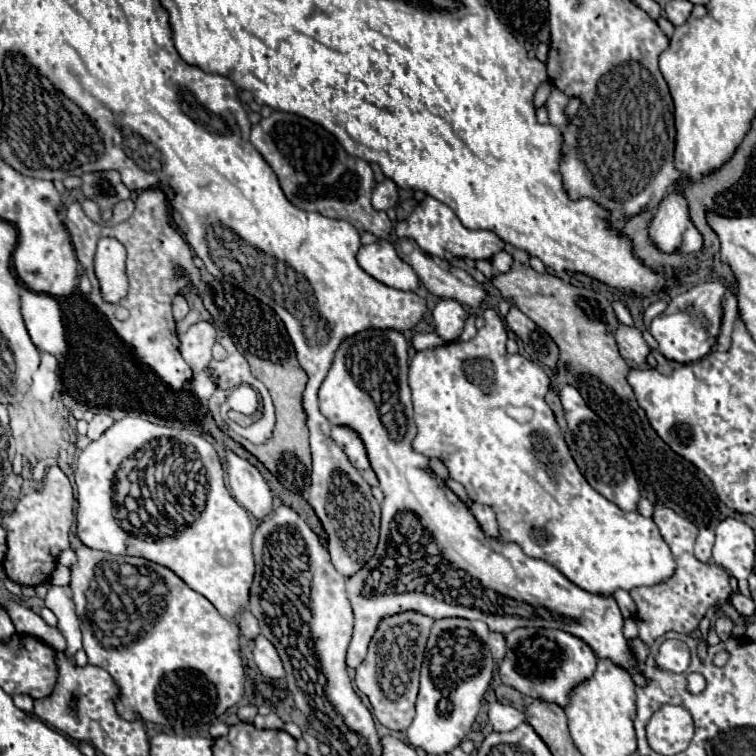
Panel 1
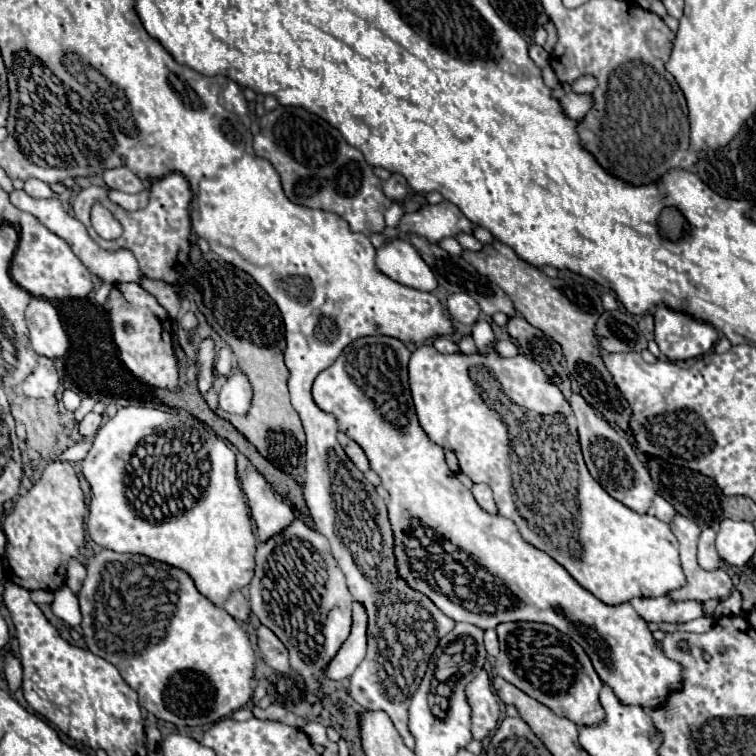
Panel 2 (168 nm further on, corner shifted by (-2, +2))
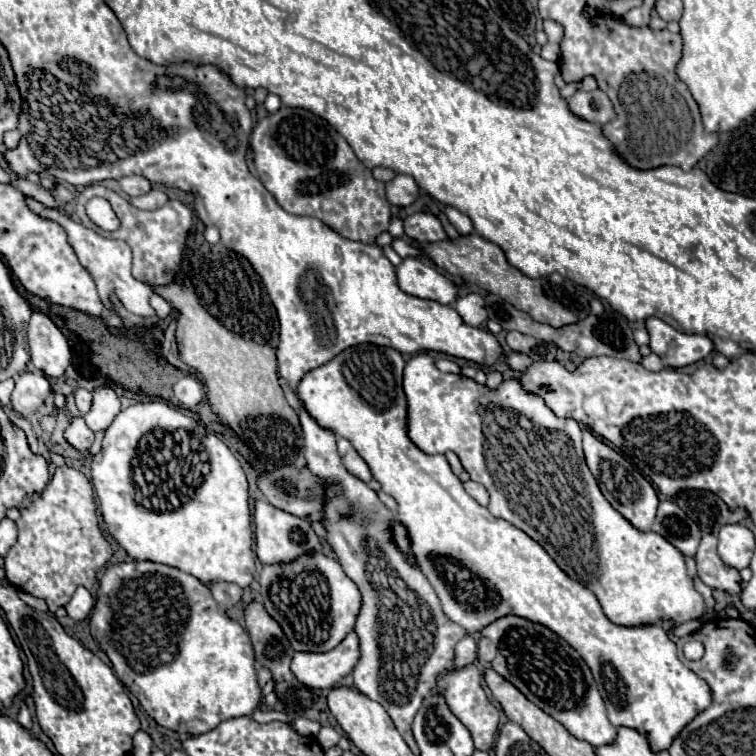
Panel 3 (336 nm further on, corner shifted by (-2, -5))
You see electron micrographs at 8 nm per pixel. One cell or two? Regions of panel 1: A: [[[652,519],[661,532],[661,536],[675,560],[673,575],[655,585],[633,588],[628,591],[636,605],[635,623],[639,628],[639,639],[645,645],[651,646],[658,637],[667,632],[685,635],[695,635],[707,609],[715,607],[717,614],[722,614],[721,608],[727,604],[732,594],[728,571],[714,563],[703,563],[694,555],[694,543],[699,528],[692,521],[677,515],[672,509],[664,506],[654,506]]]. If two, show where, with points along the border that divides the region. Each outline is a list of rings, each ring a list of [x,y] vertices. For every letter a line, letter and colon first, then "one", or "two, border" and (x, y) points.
A: one

